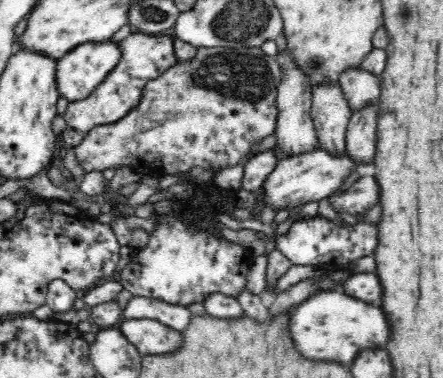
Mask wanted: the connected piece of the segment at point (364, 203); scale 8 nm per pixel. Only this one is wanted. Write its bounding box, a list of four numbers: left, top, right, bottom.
[327,177,379,217]

